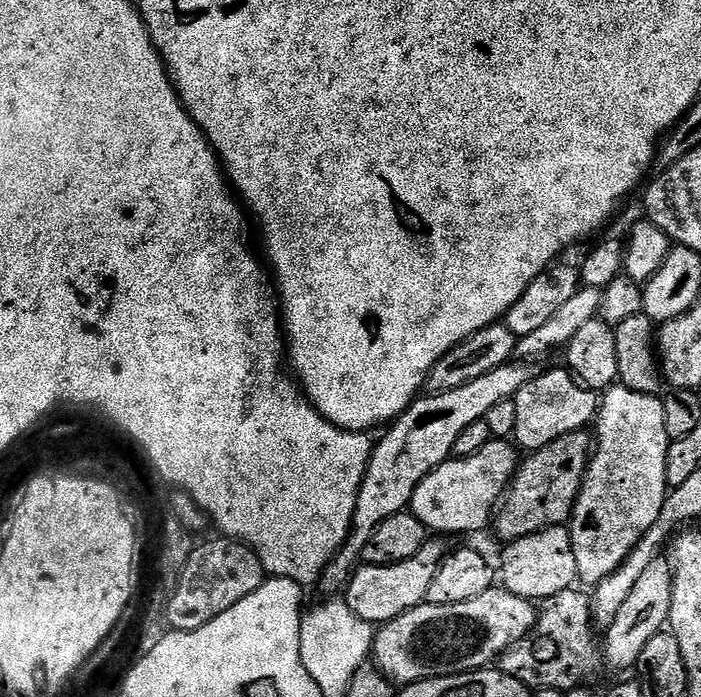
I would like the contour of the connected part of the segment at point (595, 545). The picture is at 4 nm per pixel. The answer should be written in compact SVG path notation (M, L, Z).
M613 386L603 393L598 419L594 429L598 439L594 444L595 455L591 457L584 482L580 485L580 496L572 512L570 531L572 545L578 562L577 577L589 586L601 584L638 546L638 542L658 522L662 506L670 491L666 478L666 458L668 457L668 431L666 430L666 410L659 395L639 393L623 386Z

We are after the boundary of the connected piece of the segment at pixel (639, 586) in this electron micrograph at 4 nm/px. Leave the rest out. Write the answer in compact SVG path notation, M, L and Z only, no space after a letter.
M659 558L650 562L646 570L642 570L638 582L634 582L634 590L630 590L630 598L622 602L622 610L618 610L618 618L606 629L608 641L603 641L602 654L606 664L612 668L635 669L640 662L642 650L646 650L646 642L654 638L654 634L665 631L672 601L672 565L667 559Z

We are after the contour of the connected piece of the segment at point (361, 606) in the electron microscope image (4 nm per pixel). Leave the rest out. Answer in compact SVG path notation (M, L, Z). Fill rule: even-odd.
M443 539L425 540L422 550L418 550L414 558L406 558L406 562L364 564L357 567L352 573L352 579L346 585L346 599L350 608L354 610L354 614L358 614L358 618L362 618L367 624L379 626L389 624L394 618L425 603L430 582L434 582L434 574L438 574L440 564L446 555L446 549L440 540Z

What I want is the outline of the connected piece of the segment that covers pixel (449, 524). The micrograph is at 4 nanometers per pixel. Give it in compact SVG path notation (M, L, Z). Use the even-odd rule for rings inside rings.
M493 438L478 454L449 458L422 478L411 502L411 511L432 534L482 531L488 523L488 527L493 523L494 513L516 477L522 460L519 454L515 443Z

